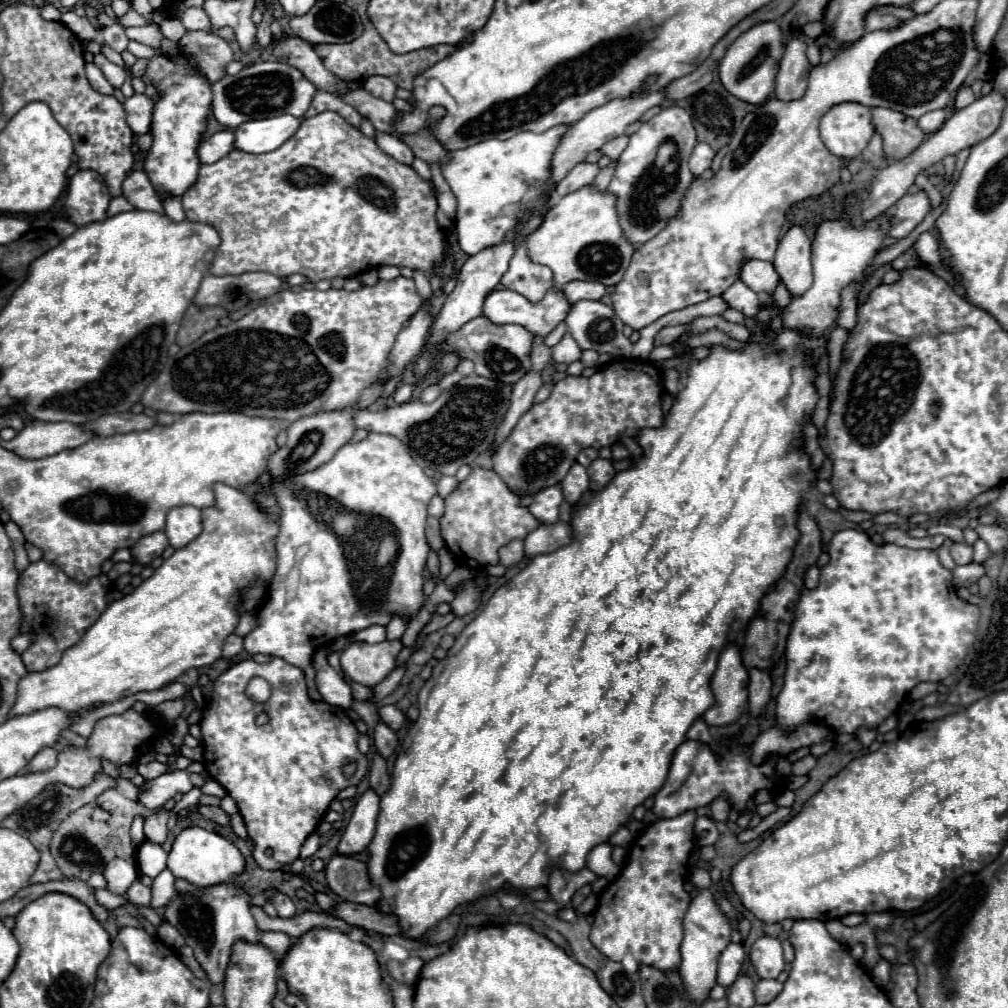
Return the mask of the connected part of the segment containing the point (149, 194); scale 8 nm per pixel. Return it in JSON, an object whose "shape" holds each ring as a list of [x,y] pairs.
{"shape":[[[132,171],[124,179],[124,195],[126,199],[136,207],[136,209],[146,209],[146,211],[158,211],[162,213],[162,201],[158,193],[154,191],[148,175],[144,171]]]}

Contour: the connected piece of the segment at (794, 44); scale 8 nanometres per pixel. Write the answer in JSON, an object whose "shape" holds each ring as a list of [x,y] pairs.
{"shape":[[[794,39],[786,45],[780,69],[776,75],[776,99],[794,101],[806,93],[806,79],[810,73],[810,61],[806,57],[806,43]]]}

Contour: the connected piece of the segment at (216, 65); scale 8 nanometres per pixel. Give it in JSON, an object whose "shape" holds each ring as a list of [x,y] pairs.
{"shape":[[[188,31],[180,39],[180,47],[184,53],[196,57],[204,75],[212,83],[220,81],[226,75],[226,65],[234,59],[230,45],[216,33],[208,31]]]}

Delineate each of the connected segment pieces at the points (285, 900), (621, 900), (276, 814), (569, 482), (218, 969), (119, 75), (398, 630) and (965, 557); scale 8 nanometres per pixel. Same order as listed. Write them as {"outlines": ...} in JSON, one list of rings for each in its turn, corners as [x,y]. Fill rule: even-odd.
{"outlines":[[[[276,891],[266,893],[266,897],[274,903],[274,907],[278,911],[278,917],[288,919],[288,917],[294,917],[296,915],[296,905],[294,905],[294,901],[290,897],[286,897],[282,893],[276,893]]],[[[686,811],[672,819],[658,819],[652,823],[632,845],[630,857],[618,879],[614,879],[598,899],[598,909],[594,911],[590,941],[592,945],[610,957],[612,961],[622,961],[626,953],[632,953],[640,963],[650,965],[660,971],[672,971],[680,967],[680,943],[682,943],[682,919],[690,905],[690,895],[684,891],[684,881],[688,877],[688,857],[694,847],[694,821],[696,813]]],[[[274,657],[268,663],[256,663],[254,659],[240,661],[222,673],[214,683],[212,703],[204,709],[204,719],[200,721],[202,739],[204,739],[204,767],[212,779],[216,779],[226,793],[236,801],[240,815],[246,823],[248,835],[254,841],[254,859],[262,869],[282,869],[290,865],[300,855],[300,847],[306,837],[318,827],[324,813],[328,811],[330,801],[346,787],[358,785],[366,771],[368,761],[358,751],[358,731],[346,711],[326,705],[324,701],[312,701],[306,693],[306,679],[302,669],[286,663],[284,659]],[[252,677],[264,677],[272,685],[272,697],[266,703],[254,703],[246,697],[244,689]],[[282,685],[290,685],[292,691],[284,691]],[[266,711],[270,721],[266,725],[256,725],[256,715]],[[348,761],[356,763],[354,775],[346,777],[340,767]],[[266,849],[272,849],[272,855],[264,855]]],[[[574,463],[568,471],[568,475],[564,477],[564,481],[560,483],[562,487],[562,493],[564,493],[564,499],[574,505],[582,499],[582,495],[590,489],[590,479],[586,475],[586,469],[580,465],[580,463]]],[[[220,883],[204,889],[196,889],[196,893],[178,893],[164,911],[164,919],[176,927],[186,937],[186,945],[194,949],[194,955],[202,969],[206,971],[212,983],[224,981],[224,971],[230,961],[232,943],[236,939],[244,939],[250,943],[260,941],[256,921],[250,913],[250,895],[246,889],[236,887],[232,883]]],[[[94,55],[94,63],[98,65],[98,69],[104,73],[104,77],[108,79],[108,83],[116,89],[122,87],[122,83],[126,81],[126,71],[114,63],[110,63],[104,55]]],[[[392,617],[392,621],[386,627],[386,639],[388,641],[400,639],[402,633],[404,633],[404,629],[406,629],[406,619],[404,617]]],[[[954,543],[950,547],[950,555],[956,561],[956,565],[972,563],[972,547],[968,543]]]]}

